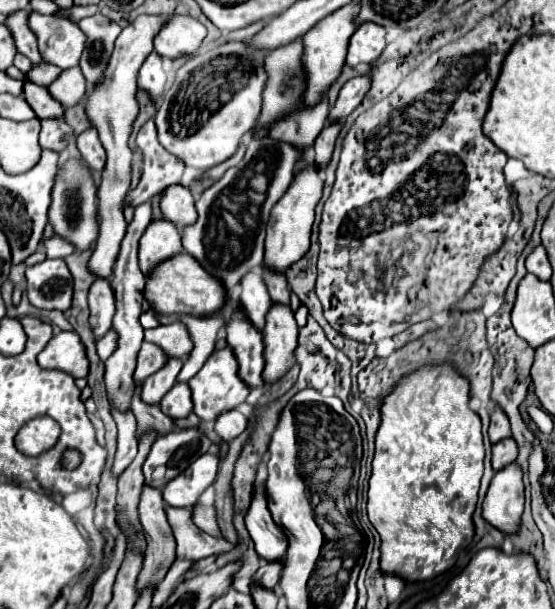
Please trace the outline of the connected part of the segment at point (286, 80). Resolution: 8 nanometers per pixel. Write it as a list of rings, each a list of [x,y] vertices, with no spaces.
[[[301,40],[291,42],[287,46],[275,48],[269,52],[267,60],[265,60],[265,72],[269,76],[267,86],[265,86],[265,96],[263,96],[263,110],[261,116],[257,120],[257,124],[273,124],[271,128],[271,138],[277,142],[287,142],[293,148],[297,148],[301,152],[301,156],[295,162],[295,174],[299,174],[301,170],[307,168],[307,160],[305,160],[305,152],[313,146],[315,138],[319,136],[319,132],[325,126],[327,114],[329,114],[329,104],[323,100],[321,104],[317,104],[317,108],[301,108],[301,92],[305,88],[305,78],[303,78],[303,66],[301,66],[301,54],[303,54],[303,44]]]

